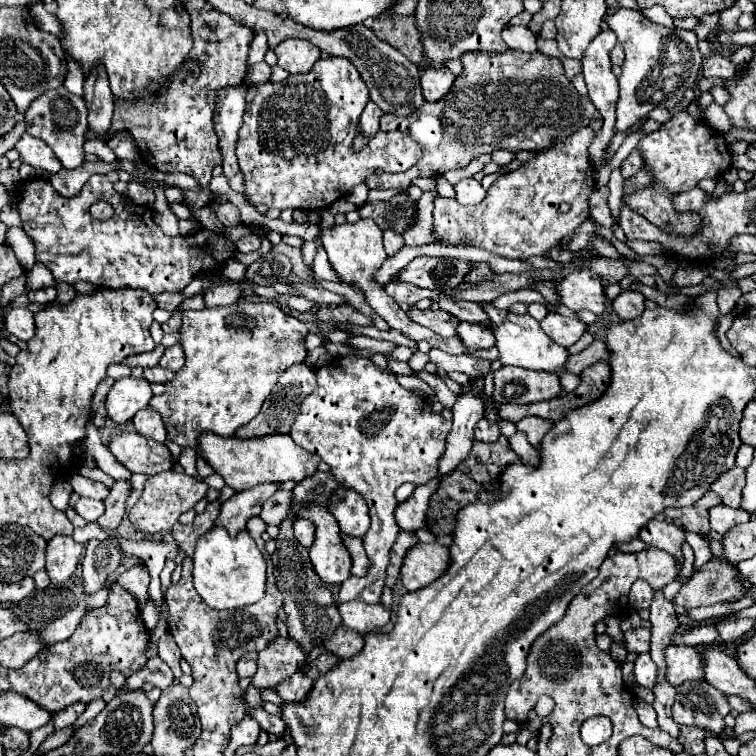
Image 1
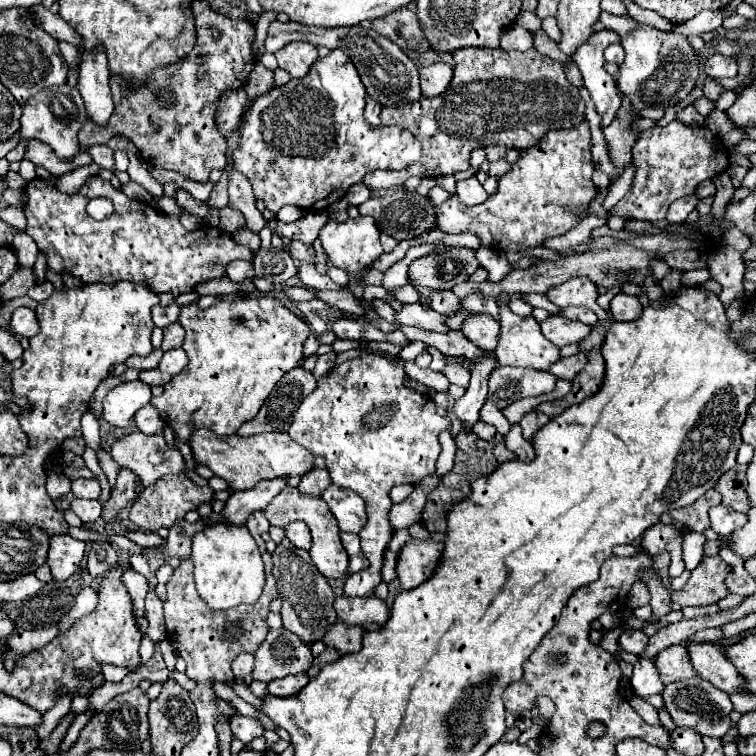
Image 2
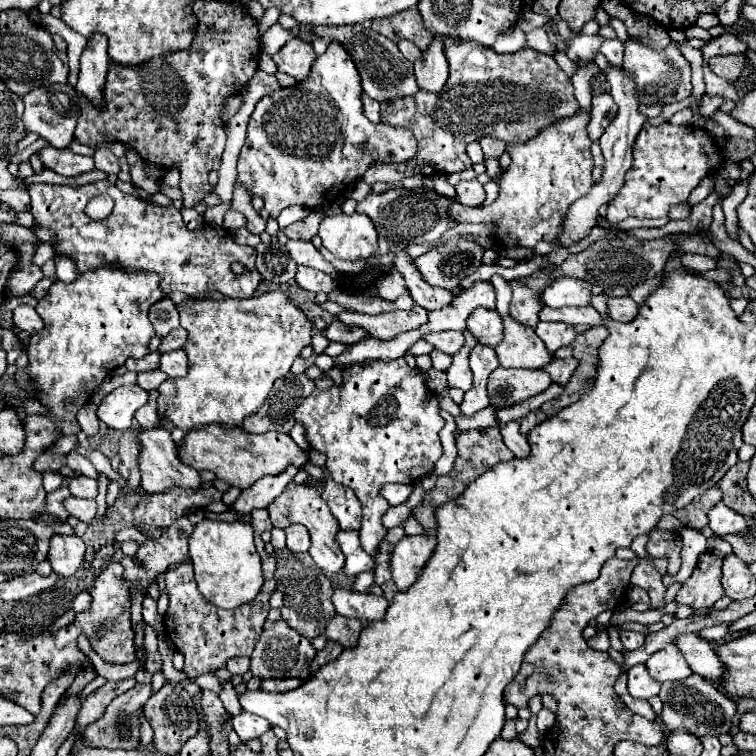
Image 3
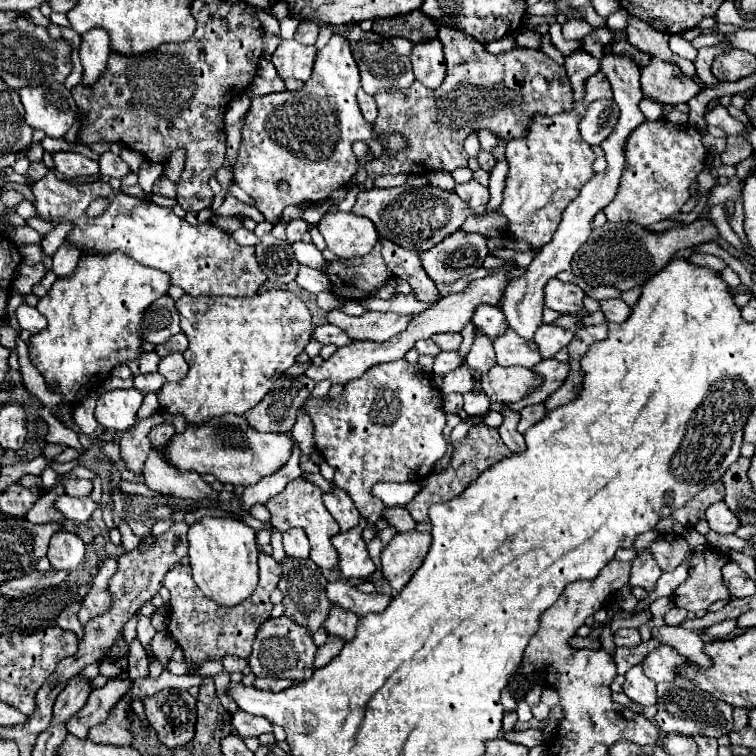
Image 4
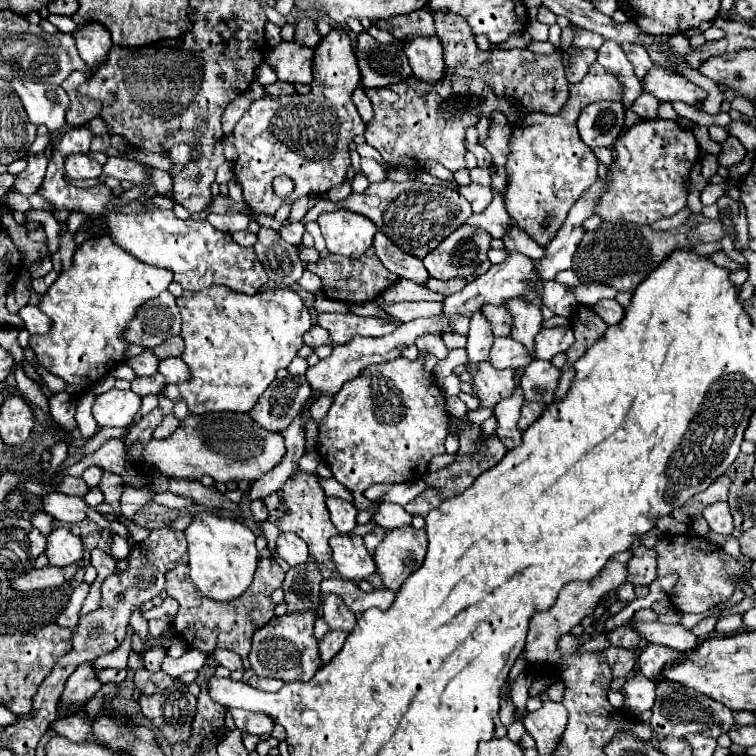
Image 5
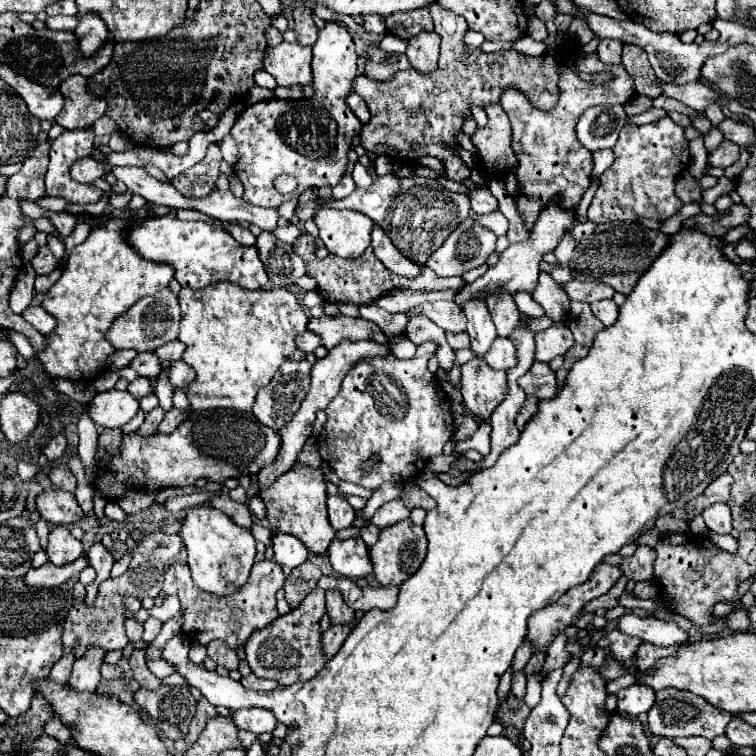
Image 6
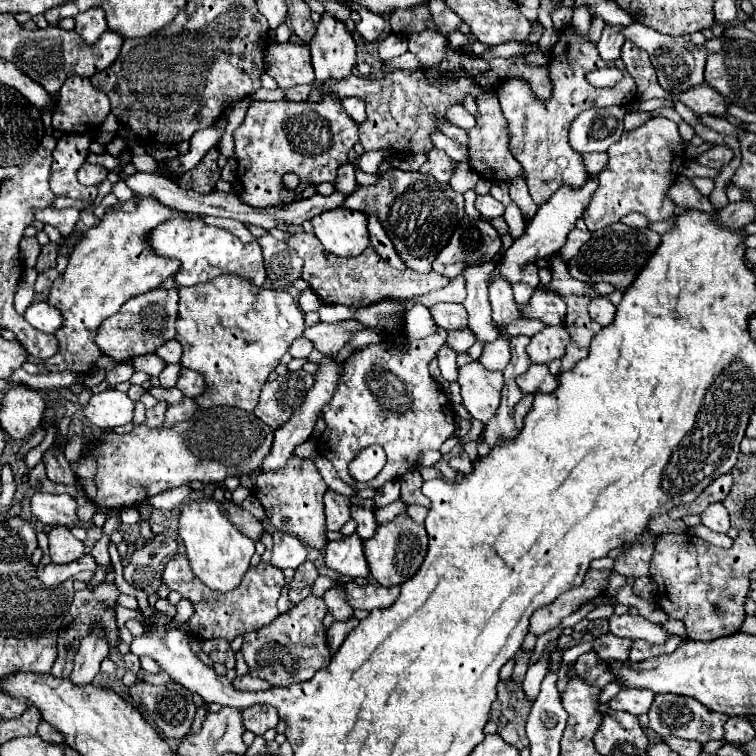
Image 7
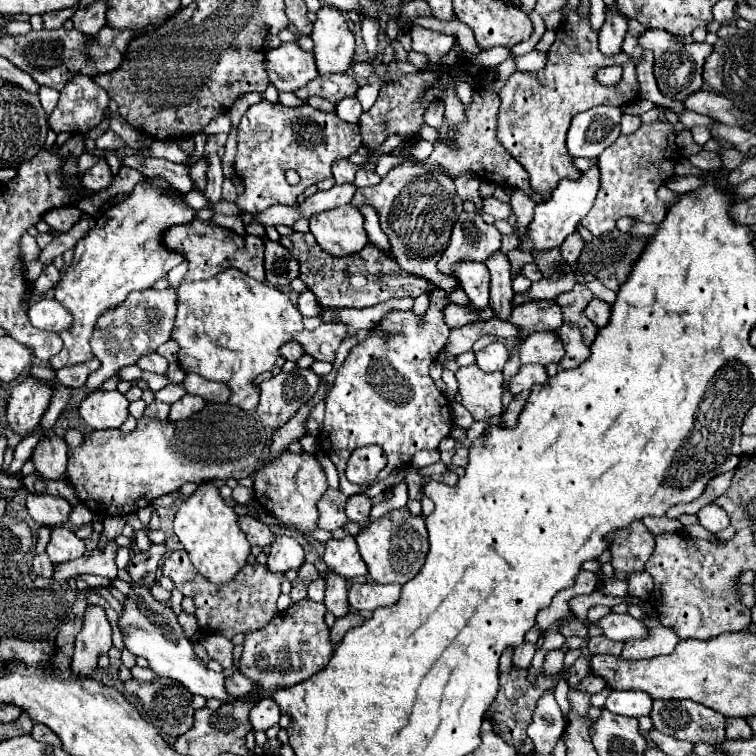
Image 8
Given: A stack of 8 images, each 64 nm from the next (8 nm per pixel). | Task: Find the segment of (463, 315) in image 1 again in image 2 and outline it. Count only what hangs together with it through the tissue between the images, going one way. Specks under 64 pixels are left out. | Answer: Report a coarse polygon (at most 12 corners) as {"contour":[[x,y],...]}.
{"contour":[[416,286],[420,298],[440,312],[456,312],[460,298],[448,290]]}

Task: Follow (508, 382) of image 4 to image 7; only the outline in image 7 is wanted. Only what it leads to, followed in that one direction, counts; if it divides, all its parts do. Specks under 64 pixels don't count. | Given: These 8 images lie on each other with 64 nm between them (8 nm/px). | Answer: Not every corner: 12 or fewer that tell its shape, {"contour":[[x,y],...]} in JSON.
{"contour":[[474,360],[458,370],[466,410],[486,424],[496,414],[502,372]]}

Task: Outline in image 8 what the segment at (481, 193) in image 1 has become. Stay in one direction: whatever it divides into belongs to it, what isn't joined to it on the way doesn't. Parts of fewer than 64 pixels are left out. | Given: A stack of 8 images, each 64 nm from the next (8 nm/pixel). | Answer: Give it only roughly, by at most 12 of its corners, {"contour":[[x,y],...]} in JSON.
{"contour":[[490,196],[484,198],[484,212],[506,220],[512,208]]}

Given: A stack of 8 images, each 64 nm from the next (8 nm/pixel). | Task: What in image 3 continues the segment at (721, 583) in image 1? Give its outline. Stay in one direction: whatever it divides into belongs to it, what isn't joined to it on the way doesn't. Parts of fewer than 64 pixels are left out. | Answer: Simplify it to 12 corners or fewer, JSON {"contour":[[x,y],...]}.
{"contour":[[704,552],[676,602],[712,608],[724,596],[722,558]]}

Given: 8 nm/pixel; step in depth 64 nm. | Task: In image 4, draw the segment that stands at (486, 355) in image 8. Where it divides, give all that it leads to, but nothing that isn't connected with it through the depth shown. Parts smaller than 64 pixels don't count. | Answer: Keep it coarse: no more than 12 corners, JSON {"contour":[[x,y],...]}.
{"contour":[[508,328],[494,340],[500,366],[534,368],[536,342]]}

